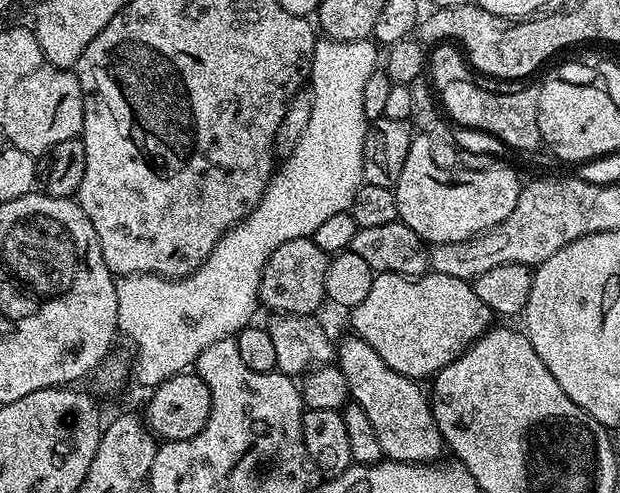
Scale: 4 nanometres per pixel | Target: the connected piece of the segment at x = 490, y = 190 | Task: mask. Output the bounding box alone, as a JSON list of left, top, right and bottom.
[395,133,523,245]

